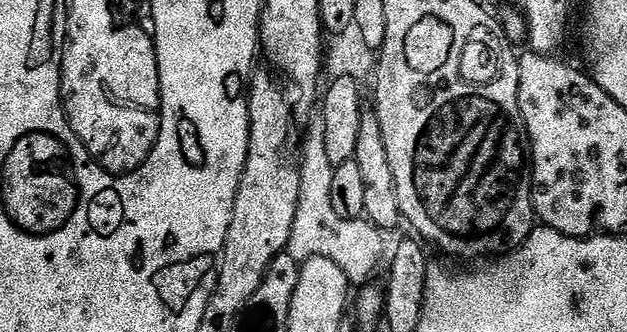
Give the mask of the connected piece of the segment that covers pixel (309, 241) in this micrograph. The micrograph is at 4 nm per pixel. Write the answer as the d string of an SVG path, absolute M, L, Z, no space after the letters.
M315 112L310 115L311 123L307 126L307 135L303 138L303 159L297 162L299 168L299 199L297 200L297 214L293 220L293 232L289 232L289 244L286 253L293 256L300 264L308 262L310 258L324 258L333 260L337 268L345 272L350 285L363 286L372 278L371 274L376 270L383 256L384 235L365 218L357 221L341 220L333 209L333 172L336 166L329 160L325 149L325 120L322 113Z

